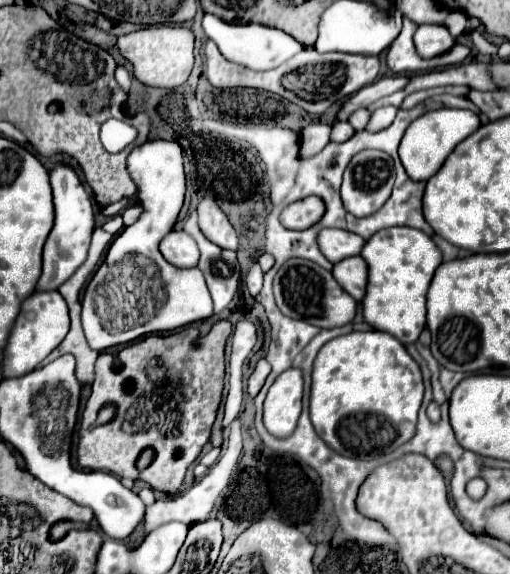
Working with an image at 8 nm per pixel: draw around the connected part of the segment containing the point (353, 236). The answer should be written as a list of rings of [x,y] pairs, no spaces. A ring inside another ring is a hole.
[[[323,229],[319,231],[317,243],[321,247],[321,253],[331,261],[337,263],[345,257],[353,257],[361,253],[361,247],[365,245],[365,239],[357,233],[345,231],[345,229]]]

